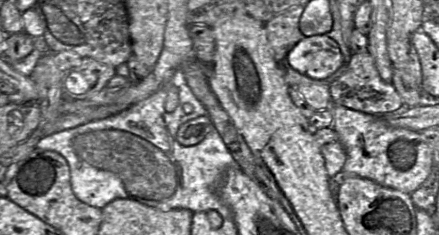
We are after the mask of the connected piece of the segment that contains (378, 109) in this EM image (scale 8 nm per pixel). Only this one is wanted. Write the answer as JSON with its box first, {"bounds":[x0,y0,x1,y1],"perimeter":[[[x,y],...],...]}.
{"bounds":[329,51,404,115],"perimeter":[[[369,51],[353,53],[344,72],[329,84],[333,105],[344,106],[372,115],[383,115],[399,110],[404,102],[392,83],[385,82]]]}

